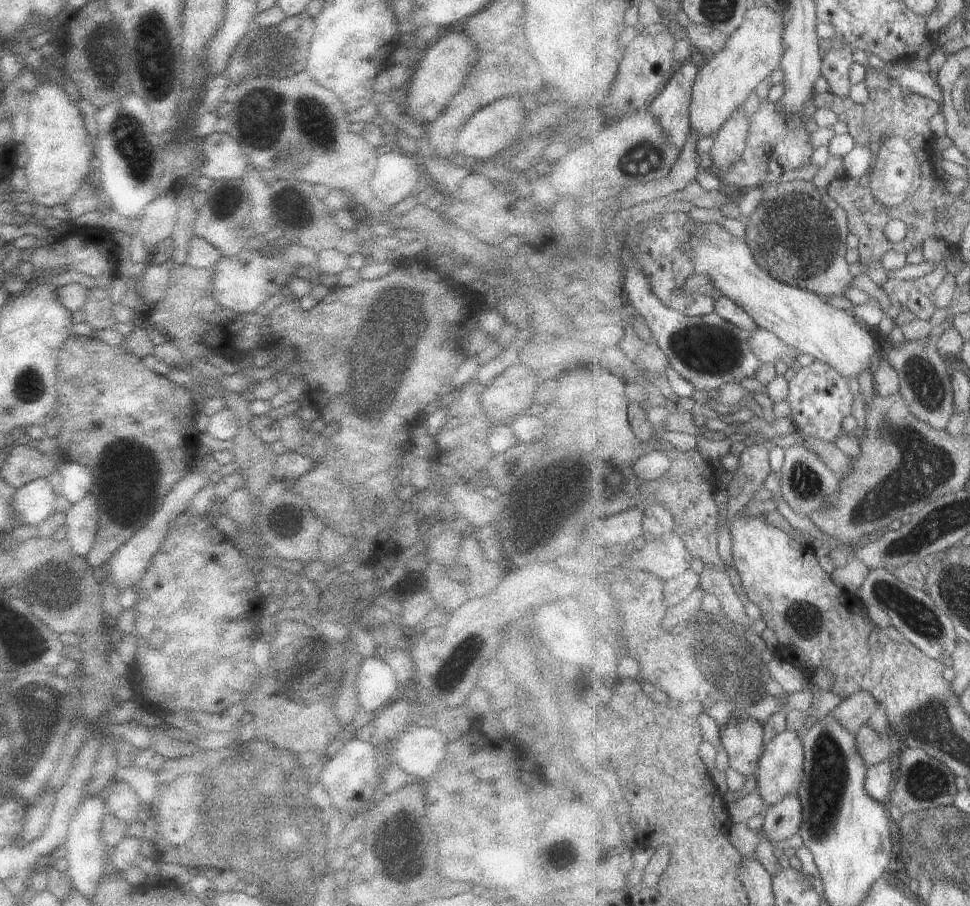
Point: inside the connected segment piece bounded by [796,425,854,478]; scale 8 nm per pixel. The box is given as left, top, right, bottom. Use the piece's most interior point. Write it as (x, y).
(841, 462)

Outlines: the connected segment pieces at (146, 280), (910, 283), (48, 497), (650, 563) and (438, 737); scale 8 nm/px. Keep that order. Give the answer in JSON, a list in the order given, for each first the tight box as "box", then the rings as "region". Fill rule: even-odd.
[{"box":[138,264,170,312],"region":[[[149,264],[144,274],[138,278],[138,294],[145,302],[146,312],[164,298],[170,282],[170,272],[163,264]]]},{"box":[884,264,951,320],"region":[[[942,264],[933,273],[917,279],[901,280],[890,276],[884,289],[892,304],[907,306],[916,318],[930,320],[939,311],[934,304],[934,294],[948,274],[951,273]]]},{"box":[12,478,58,527],"region":[[[38,478],[15,490],[12,510],[20,527],[38,526],[56,511],[58,488],[47,479]]]},{"box":[634,531,694,581],"region":[[[675,531],[652,538],[652,542],[649,538],[647,544],[638,552],[638,556],[634,556],[634,566],[640,570],[654,570],[656,576],[668,581],[680,577],[692,566],[694,558]]]},{"box":[394,724,448,780],"region":[[[410,724],[396,746],[394,760],[406,774],[428,780],[440,768],[446,748],[448,740],[442,732]]]}]

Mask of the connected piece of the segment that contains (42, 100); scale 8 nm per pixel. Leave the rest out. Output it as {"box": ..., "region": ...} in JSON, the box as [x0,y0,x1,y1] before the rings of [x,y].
{"box":[2,79,96,208],"region":[[[45,79],[32,92],[31,99],[23,106],[22,112],[28,117],[21,151],[21,163],[26,169],[28,185],[24,191],[13,190],[12,194],[4,194],[2,198],[18,203],[35,201],[48,208],[53,208],[56,204],[66,205],[82,183],[93,177],[89,166],[96,156],[96,147],[86,130],[83,111],[70,99],[62,84]]]}

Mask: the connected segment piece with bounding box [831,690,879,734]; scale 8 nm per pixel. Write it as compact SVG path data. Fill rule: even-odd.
M863 690L847 698L831 712L834 718L858 734L872 720L879 702L872 692Z

